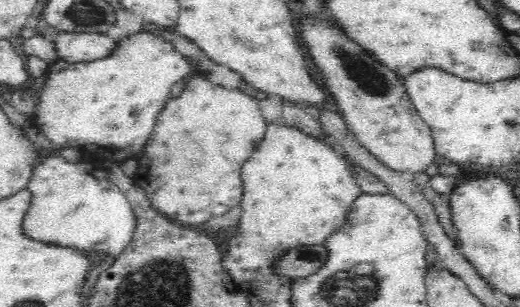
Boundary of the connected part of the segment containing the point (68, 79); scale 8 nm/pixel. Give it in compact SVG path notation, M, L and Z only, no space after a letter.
M140 32L132 38L118 41L118 44L119 47L105 59L69 63L59 58L47 66L45 74L48 78L30 117L44 138L57 148L90 149L118 164L137 158L143 152L148 137L152 136L158 112L168 100L172 84L194 72L194 66L190 66L187 58L182 56L184 52L178 54L174 46L153 33Z

